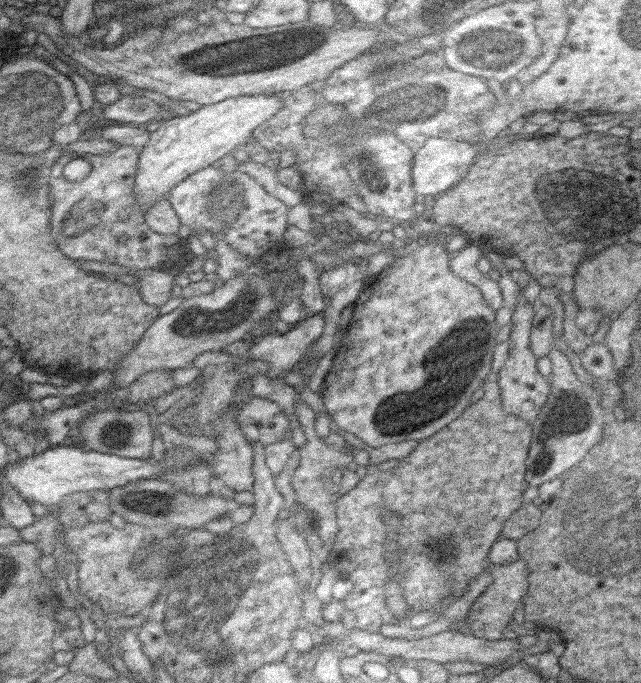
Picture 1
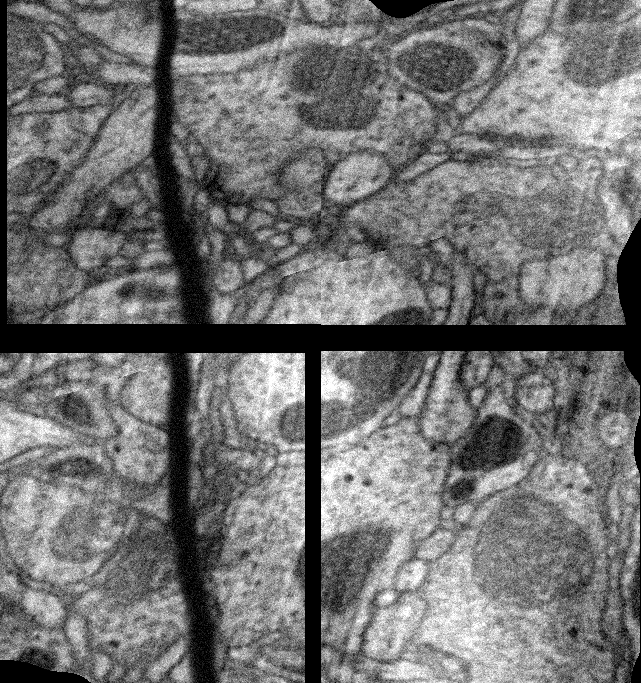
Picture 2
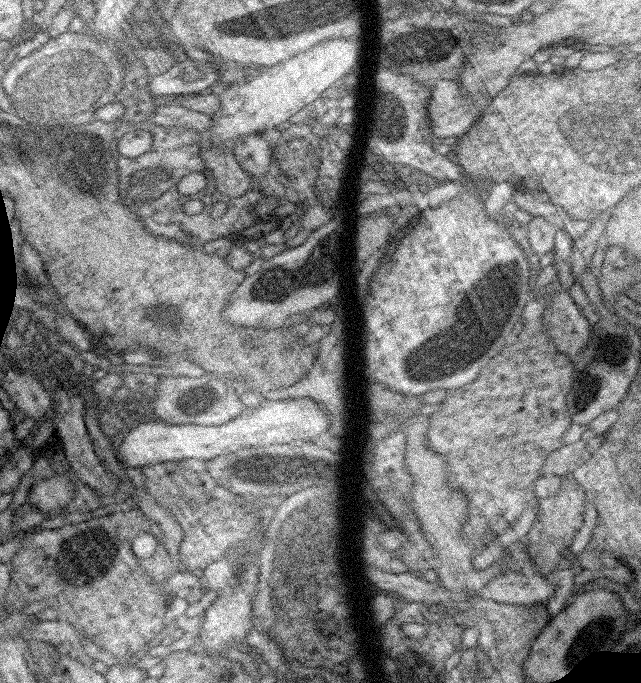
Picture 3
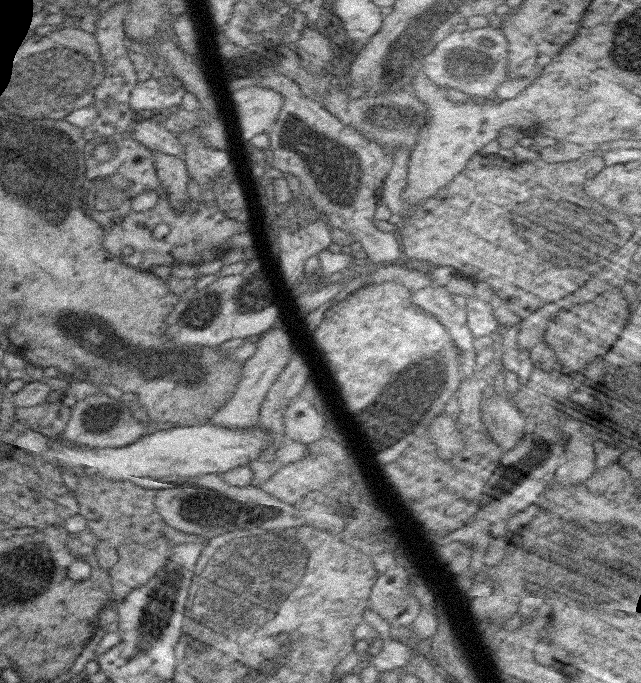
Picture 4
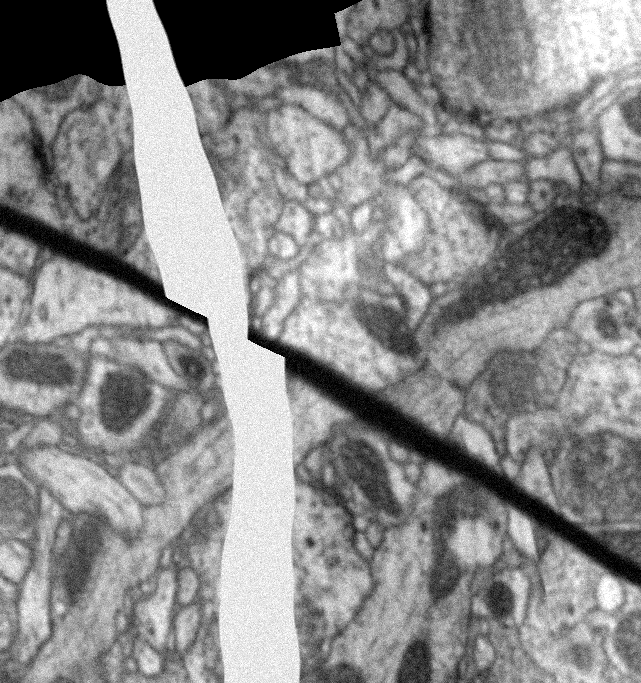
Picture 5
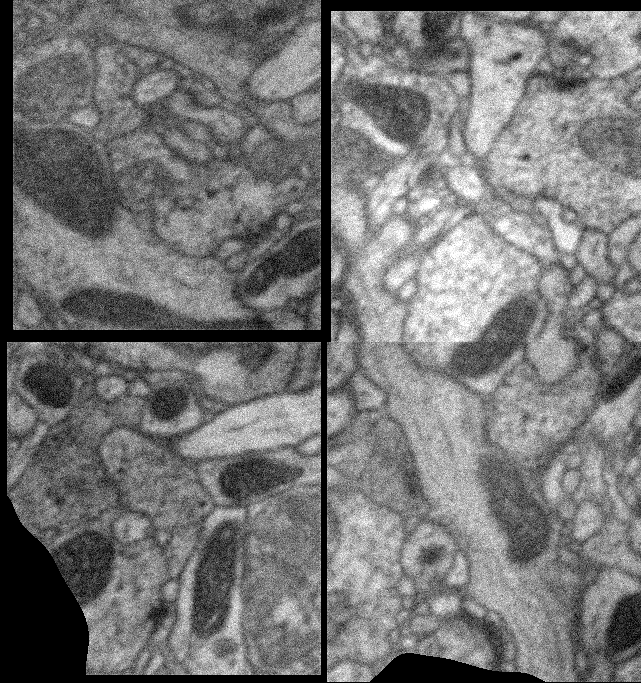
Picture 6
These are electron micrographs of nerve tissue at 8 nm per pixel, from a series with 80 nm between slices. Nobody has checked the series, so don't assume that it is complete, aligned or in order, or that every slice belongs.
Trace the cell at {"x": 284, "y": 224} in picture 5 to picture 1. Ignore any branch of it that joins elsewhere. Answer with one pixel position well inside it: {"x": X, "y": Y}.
{"x": 573, "y": 422}

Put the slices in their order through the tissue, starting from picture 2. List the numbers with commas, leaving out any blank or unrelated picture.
2, 1, 3, 4, 6, 5

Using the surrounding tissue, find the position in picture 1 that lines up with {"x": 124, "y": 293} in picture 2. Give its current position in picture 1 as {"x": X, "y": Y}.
{"x": 181, "y": 324}

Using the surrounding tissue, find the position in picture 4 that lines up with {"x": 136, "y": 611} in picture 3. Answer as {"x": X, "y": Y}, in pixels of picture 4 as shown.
{"x": 61, "y": 630}

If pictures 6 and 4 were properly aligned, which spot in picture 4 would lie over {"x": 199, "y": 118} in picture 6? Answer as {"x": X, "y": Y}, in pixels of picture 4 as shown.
{"x": 180, "y": 138}

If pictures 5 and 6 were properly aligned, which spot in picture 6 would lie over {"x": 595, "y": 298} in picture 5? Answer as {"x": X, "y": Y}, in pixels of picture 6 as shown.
{"x": 458, "y": 549}

